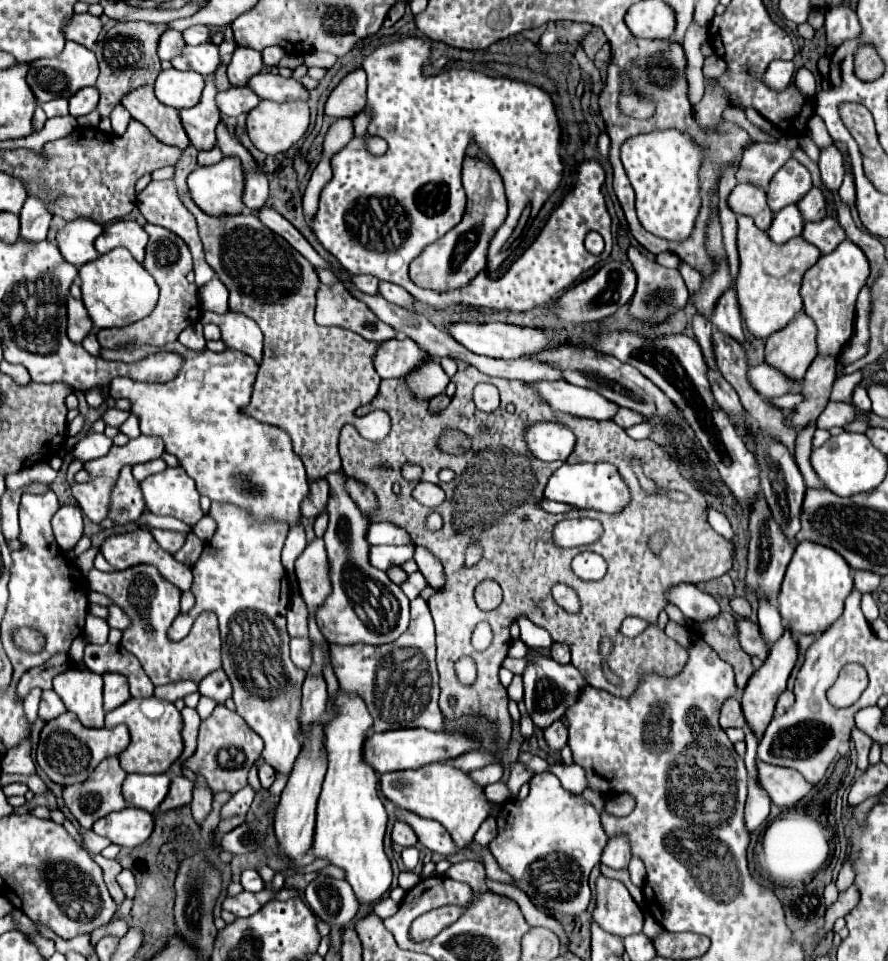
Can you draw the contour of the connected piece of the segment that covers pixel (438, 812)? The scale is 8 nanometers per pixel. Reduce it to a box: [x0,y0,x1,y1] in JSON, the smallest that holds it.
[379,763,491,849]

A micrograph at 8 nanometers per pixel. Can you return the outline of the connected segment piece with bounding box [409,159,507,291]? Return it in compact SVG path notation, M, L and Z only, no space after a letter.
M465 159L463 163L463 189L467 193L467 209L461 223L445 233L433 245L427 245L419 257L409 265L411 281L425 289L455 289L467 285L479 271L487 267L487 245L493 233L507 217L507 199L501 175L479 159Z

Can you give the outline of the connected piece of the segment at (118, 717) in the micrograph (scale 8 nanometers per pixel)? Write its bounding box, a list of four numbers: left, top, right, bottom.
[105,696,183,773]

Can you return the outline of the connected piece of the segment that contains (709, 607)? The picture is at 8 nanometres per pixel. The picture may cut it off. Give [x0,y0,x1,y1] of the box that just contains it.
[669,585,719,623]

